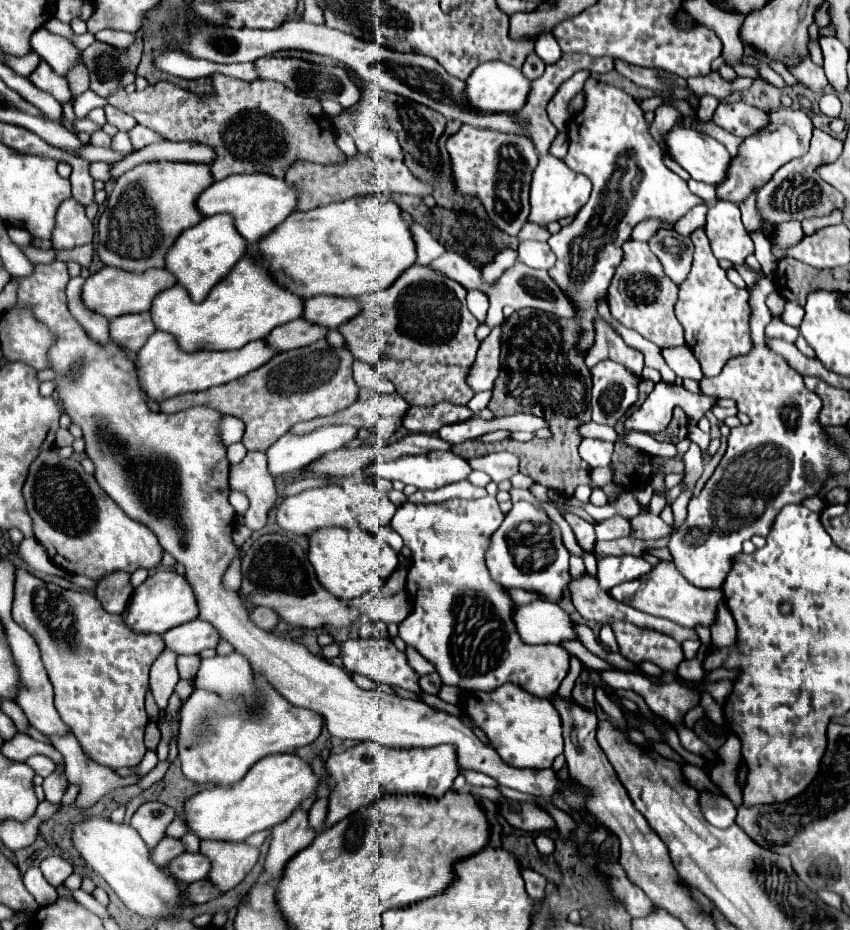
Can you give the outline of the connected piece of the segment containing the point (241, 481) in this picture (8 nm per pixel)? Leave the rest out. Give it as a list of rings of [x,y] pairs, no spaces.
[[[250,451],[240,463],[230,467],[230,487],[242,491],[250,499],[250,507],[244,515],[244,525],[250,529],[262,529],[266,525],[270,509],[278,501],[274,477],[266,467],[266,453]]]

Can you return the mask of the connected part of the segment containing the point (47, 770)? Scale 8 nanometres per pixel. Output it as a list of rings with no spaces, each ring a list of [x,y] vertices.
[[[32,755],[26,763],[28,763],[38,775],[42,775],[42,777],[48,777],[48,775],[56,769],[54,761],[50,761],[46,755]]]

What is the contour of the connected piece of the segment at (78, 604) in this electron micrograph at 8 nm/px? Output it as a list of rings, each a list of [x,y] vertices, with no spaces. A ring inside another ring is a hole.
[[[24,569],[16,571],[12,619],[36,639],[42,651],[42,661],[54,685],[56,709],[62,721],[70,725],[84,753],[98,765],[110,767],[114,771],[122,767],[136,767],[146,753],[144,727],[148,725],[148,715],[144,709],[144,695],[148,689],[150,665],[164,651],[162,635],[136,633],[124,623],[122,615],[106,613],[92,593],[88,591],[80,593],[72,589],[62,589],[52,583],[44,583],[42,579],[30,575]]]

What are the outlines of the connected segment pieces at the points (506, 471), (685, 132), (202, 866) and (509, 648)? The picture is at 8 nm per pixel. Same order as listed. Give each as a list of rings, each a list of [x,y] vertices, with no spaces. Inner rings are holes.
[[[490,453],[486,457],[476,457],[468,461],[472,469],[480,469],[492,477],[494,483],[500,483],[504,479],[510,479],[518,473],[518,457],[512,453]]]
[[[674,125],[674,129],[666,135],[666,145],[670,157],[678,161],[692,175],[692,179],[714,187],[726,181],[730,153],[712,137],[700,135],[690,127],[680,129]]]
[[[184,853],[180,857],[176,857],[176,861],[170,861],[166,867],[180,883],[196,883],[200,879],[206,879],[212,863],[208,857],[204,857],[202,853]]]
[[[490,495],[482,499],[452,499],[444,503],[418,505],[406,501],[398,507],[392,527],[402,535],[404,545],[412,551],[412,565],[408,571],[408,595],[412,597],[412,613],[398,623],[400,637],[408,647],[414,647],[424,659],[428,659],[446,685],[458,685],[468,691],[492,691],[504,683],[520,685],[524,691],[550,697],[558,691],[562,679],[568,673],[570,653],[560,645],[526,645],[508,617],[512,601],[508,601],[504,589],[496,585],[484,565],[484,549],[488,549],[488,537],[500,527],[504,513],[498,501]]]

